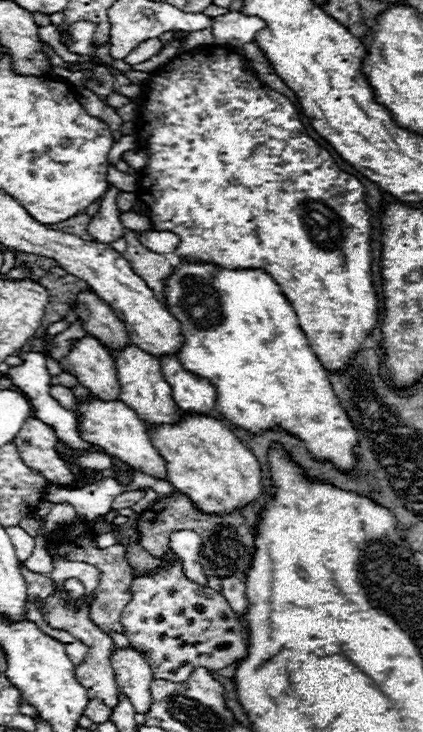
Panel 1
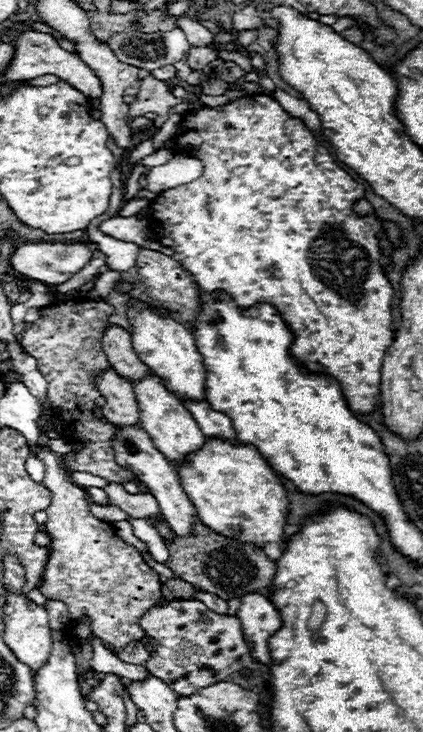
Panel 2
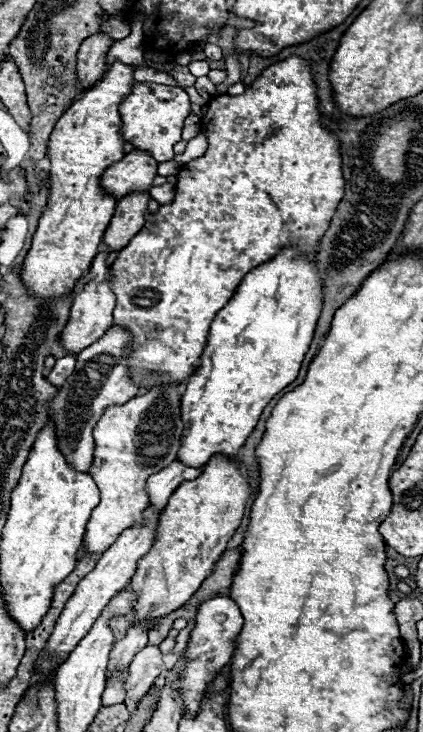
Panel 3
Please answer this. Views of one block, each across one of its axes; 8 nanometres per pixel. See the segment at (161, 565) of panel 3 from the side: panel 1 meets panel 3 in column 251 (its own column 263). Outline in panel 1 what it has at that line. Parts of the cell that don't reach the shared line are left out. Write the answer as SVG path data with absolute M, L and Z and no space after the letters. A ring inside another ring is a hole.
M184 414L178 424L150 428L150 436L154 436L154 448L162 452L162 458L168 464L168 482L182 494L190 496L202 512L240 512L246 504L256 502L264 494L256 456L220 420L210 416L198 420L198 416Z

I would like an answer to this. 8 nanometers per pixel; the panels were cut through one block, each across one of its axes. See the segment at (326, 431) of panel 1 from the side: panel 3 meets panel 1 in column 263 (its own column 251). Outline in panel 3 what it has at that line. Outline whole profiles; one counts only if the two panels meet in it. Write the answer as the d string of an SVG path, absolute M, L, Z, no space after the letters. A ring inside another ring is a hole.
M294 246L282 248L270 262L264 262L262 268L258 266L244 276L230 302L212 320L208 344L202 352L202 364L198 366L198 372L188 378L188 386L182 396L184 434L178 460L186 466L202 468L214 454L234 458L258 424L266 404L282 388L296 380L304 354L312 342L316 320L320 316L320 304L324 298L320 270L316 268L316 262L310 260L314 256L314 252L302 256Z

